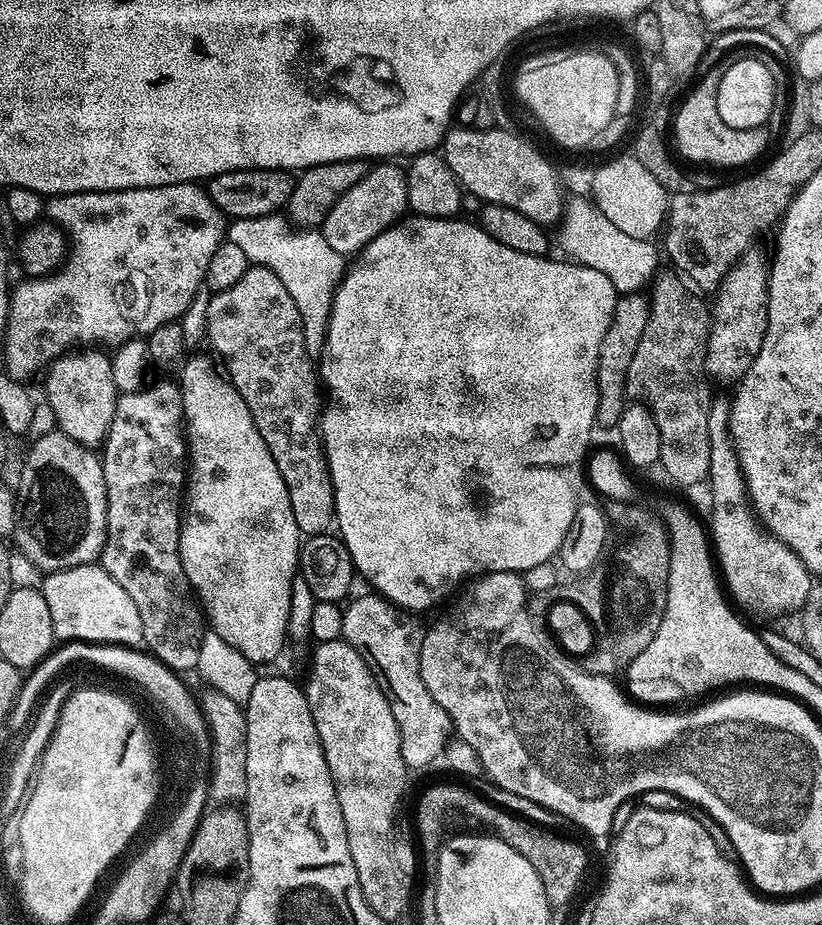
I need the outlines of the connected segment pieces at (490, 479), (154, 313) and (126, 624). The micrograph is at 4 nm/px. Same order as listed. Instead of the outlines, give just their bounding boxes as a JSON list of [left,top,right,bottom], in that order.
[[318,214,610,614],[2,183,226,382],[42,563,144,649]]

